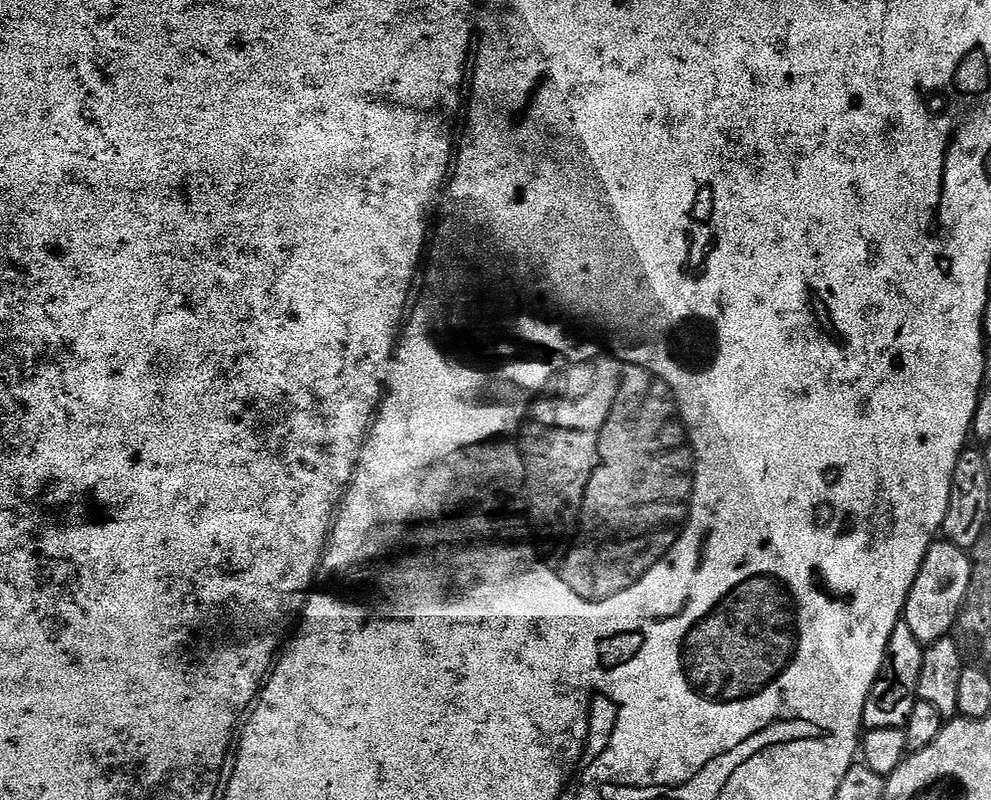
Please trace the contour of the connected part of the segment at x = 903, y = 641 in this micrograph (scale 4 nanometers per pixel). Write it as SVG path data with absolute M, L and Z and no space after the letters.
M897 624L890 634L888 655L884 657L884 668L874 682L864 707L864 728L903 728L914 710L918 699L918 682L924 665L925 649L914 638L910 626Z

